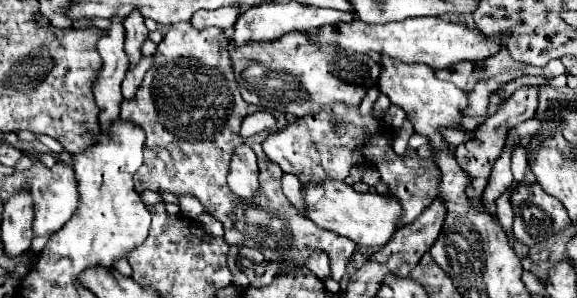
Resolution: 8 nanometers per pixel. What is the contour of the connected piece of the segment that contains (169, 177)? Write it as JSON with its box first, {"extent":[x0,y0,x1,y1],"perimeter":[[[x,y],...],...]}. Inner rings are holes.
{"extent":[121,23,357,281],"perimeter":[[[181,23],[169,27],[163,41],[157,45],[153,67],[147,71],[135,101],[121,103],[121,119],[139,125],[147,135],[145,161],[135,173],[135,191],[163,189],[177,197],[191,193],[205,205],[209,215],[223,223],[224,239],[230,246],[258,248],[267,257],[265,261],[281,261],[277,277],[295,267],[305,267],[307,259],[317,249],[323,249],[329,255],[333,279],[339,281],[357,245],[331,231],[315,227],[311,219],[299,215],[281,191],[281,169],[273,167],[259,147],[255,149],[261,169],[259,197],[249,203],[233,195],[227,187],[231,155],[235,147],[243,145],[243,137],[239,137],[241,121],[257,109],[255,105],[245,103],[239,93],[227,45],[229,39],[219,27],[197,31],[195,37],[181,37]]]}

